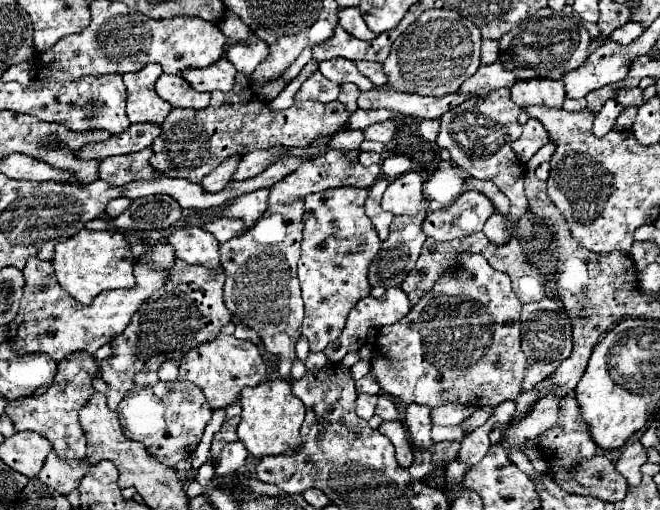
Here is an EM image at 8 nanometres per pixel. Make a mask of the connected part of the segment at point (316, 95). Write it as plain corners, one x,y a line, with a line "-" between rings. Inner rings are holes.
321,72
311,74
297,92
297,100
331,102
331,100
337,100
337,96
339,96
339,84
327,80

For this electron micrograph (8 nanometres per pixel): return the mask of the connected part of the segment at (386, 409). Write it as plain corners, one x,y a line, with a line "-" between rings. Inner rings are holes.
379,394
379,402
377,402
377,408
375,408
375,414
379,414
383,420
397,420
399,418
399,412
397,412
395,404
385,394

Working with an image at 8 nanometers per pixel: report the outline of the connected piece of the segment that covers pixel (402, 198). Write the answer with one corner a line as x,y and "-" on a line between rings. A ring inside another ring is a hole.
407,172
395,178
383,194
383,210
395,216
415,216
427,212
427,200
423,200
423,178
417,172

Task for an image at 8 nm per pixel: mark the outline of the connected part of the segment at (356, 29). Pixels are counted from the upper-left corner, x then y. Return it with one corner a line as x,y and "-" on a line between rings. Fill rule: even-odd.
345,8
345,10
339,10
339,26
349,32
351,36
359,38
359,40
375,40
375,32
371,32
359,12
359,8

